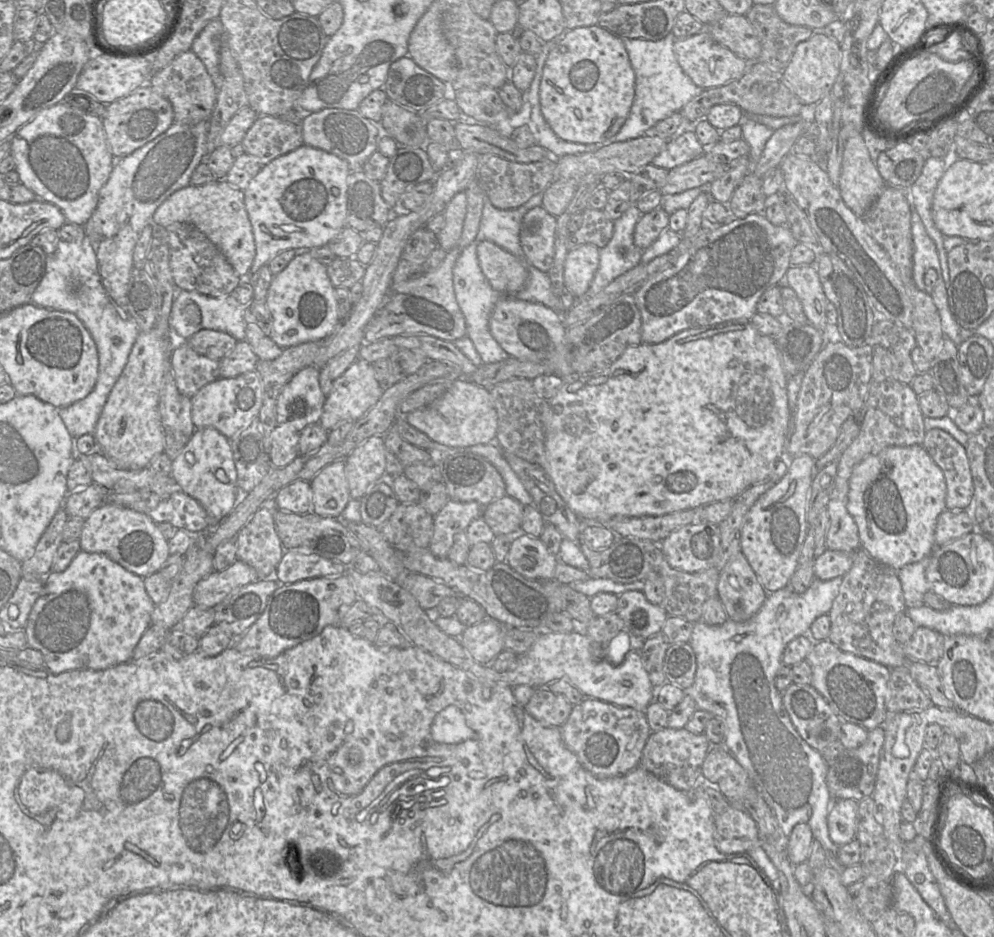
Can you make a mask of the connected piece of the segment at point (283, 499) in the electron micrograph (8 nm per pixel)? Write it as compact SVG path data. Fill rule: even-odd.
M298 479L281 488L275 495L276 507L281 511L305 514L312 509L312 490L309 481Z

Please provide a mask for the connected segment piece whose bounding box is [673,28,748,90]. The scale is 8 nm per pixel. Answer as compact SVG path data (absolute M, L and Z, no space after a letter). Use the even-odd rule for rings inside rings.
M706 28L693 36L676 39L673 44L673 51L684 73L703 90L738 80L744 75L748 67L748 62L717 43Z

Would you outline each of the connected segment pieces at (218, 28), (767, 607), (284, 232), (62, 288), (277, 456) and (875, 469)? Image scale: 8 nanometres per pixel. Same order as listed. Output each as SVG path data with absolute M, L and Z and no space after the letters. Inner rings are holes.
M219 18L210 21L192 43L191 50L203 62L214 83L219 83L220 74L220 40L224 27Z
M815 577L803 593L796 593L788 586L768 592L760 610L744 622L736 622L729 617L721 625L707 625L703 620L695 622L689 643L696 656L697 670L693 685L684 689L685 694L695 700L698 710L708 711L723 719L726 749L747 771L752 785L772 810L784 834L790 836L799 823L808 824L813 838L819 841L824 850L827 865L840 874L846 867L839 863L839 846L832 842L828 833L829 809L833 801L836 801L832 799L826 783L829 766L821 753L813 749L797 732L783 705L782 693L775 686L775 678L783 665L782 654L786 645L796 637L808 634L814 620L830 612L842 580L843 577L830 580Z
M308 145L263 165L244 190L256 246L247 282L280 252L325 246L347 226L347 177L350 173L345 160Z
M209 120L201 121L197 124L181 124L173 122L172 125L162 134L157 136L155 139L151 140L150 142L146 143L144 146L136 149L131 154L122 157L118 159L117 163L114 165L113 170L107 180L107 182L104 184L102 189L99 192L98 195L98 203L93 211L91 217L87 220L87 222L83 225L83 233L78 237L76 240L73 241L63 241L61 240L58 244L57 249L47 255L47 262L46 262L46 271L45 274L38 285L38 287L35 289L34 293L31 297L31 302L36 306L40 306L43 308L53 309L53 310L60 310L60 311L66 311L71 312L75 314L84 324L84 326L88 329L90 332L96 347L98 351L98 358L99 358L99 365L98 365L98 377L96 384L93 388L93 390L83 399L62 408L59 408L59 415L65 424L69 434L73 438L78 438L84 434L93 434L96 424L99 420L99 417L102 413L102 410L104 408L104 405L108 399L108 396L117 382L118 378L120 377L122 371L124 370L129 354L131 352L131 349L140 333L140 330L138 328L138 325L133 318L133 316L130 314L128 308L127 308L127 287L128 282L130 279L130 273L133 266L133 251L136 245L136 242L143 230L143 228L148 224L152 223L152 217L156 209L174 192L177 190L186 187L190 184L190 179L193 171L196 169L196 167L205 160L207 156L207 149L206 149L206 141L207 141L207 134L209 129ZM118 338L121 340L121 343L117 346L114 344L114 339Z
M278 424L270 434L270 461L273 467L285 467L299 454L299 431L291 424Z
M921 445L890 446L868 456L853 470L847 504L859 529L861 549L895 570L929 556L936 548L935 531L939 516L946 510L946 495L944 473Z

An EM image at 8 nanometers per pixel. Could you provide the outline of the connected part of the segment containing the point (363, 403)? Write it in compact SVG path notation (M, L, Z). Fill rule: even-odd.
M362 359L356 360L338 377L323 405L319 423L327 431L332 430L343 421L357 421L371 409L380 399L384 389L376 379L372 365Z

